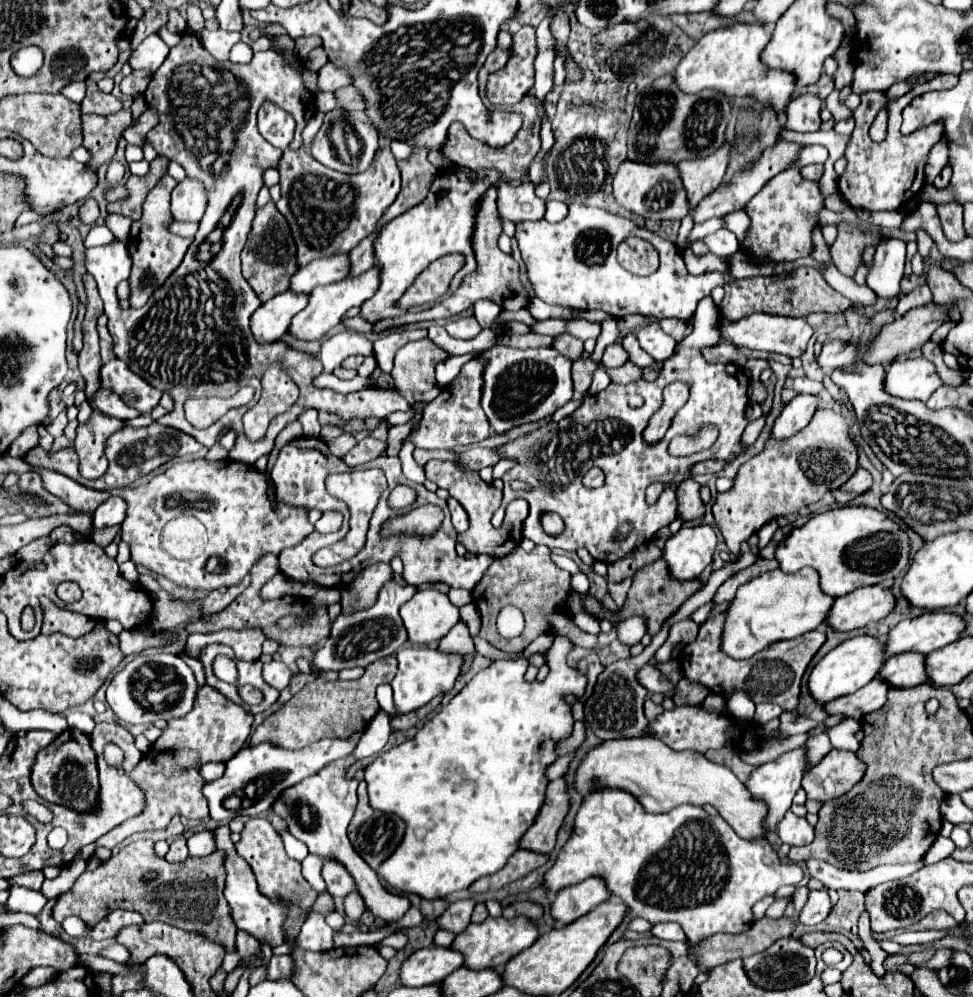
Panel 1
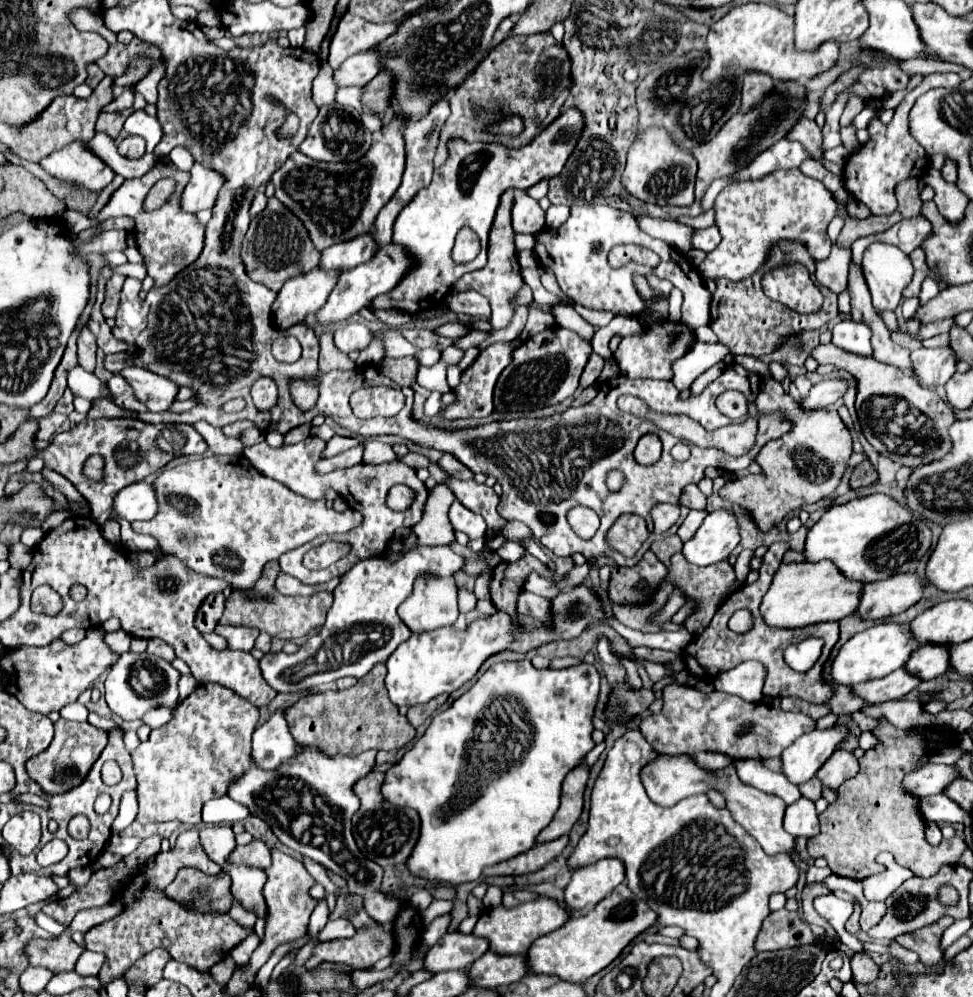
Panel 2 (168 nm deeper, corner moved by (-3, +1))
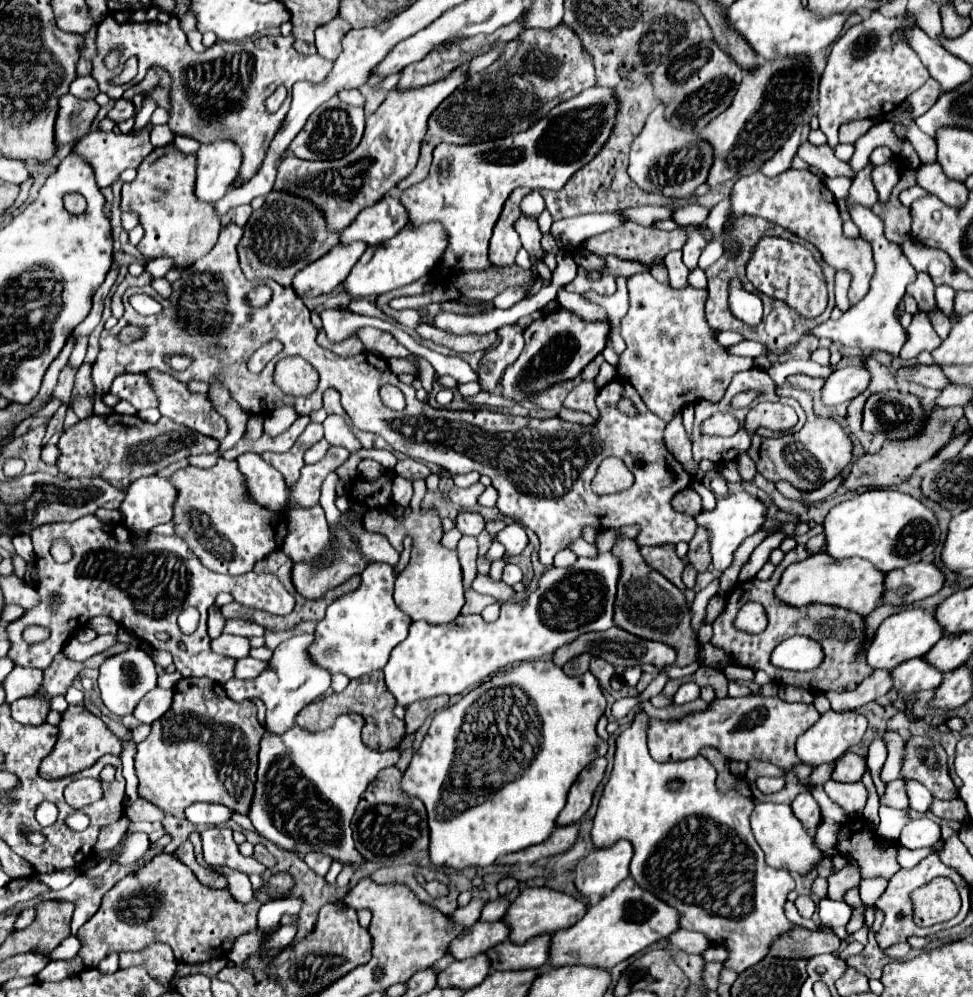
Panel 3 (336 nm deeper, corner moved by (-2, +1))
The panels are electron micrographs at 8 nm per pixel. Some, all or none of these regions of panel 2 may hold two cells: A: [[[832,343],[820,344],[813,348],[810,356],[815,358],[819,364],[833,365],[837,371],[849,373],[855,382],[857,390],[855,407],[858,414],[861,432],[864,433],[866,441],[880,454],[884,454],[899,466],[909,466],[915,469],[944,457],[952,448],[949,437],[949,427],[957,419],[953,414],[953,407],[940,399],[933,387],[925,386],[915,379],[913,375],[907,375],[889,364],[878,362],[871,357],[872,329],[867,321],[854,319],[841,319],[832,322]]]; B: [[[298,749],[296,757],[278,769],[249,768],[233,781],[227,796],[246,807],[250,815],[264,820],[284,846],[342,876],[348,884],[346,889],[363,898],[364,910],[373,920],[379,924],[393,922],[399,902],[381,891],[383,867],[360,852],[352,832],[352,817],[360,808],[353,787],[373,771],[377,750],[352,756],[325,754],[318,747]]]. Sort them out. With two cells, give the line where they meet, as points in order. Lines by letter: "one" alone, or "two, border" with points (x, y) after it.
A: two, border (832, 343), (847, 351), (870, 357)
B: one

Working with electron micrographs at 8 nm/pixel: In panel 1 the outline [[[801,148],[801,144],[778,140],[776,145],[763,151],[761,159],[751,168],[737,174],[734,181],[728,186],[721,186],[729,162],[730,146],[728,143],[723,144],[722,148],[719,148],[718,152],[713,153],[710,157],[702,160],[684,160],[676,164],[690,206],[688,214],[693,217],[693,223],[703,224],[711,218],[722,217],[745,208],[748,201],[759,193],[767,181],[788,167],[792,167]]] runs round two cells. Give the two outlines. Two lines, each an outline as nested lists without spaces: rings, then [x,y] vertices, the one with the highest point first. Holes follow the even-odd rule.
[[[778,140],[776,145],[772,145],[772,147],[763,151],[761,159],[753,164],[751,168],[747,168],[747,170],[743,170],[743,172],[737,174],[730,185],[720,186],[715,192],[711,192],[711,195],[704,197],[697,205],[690,206],[688,214],[693,217],[693,223],[703,224],[711,218],[722,217],[745,208],[748,201],[750,201],[756,193],[759,193],[767,181],[781,173],[781,171],[788,169],[788,167],[792,167],[797,156],[799,156],[801,148],[801,144]]]
[[[725,143],[710,157],[684,160],[676,164],[689,206],[697,205],[721,186],[729,162],[729,153],[730,146]]]

